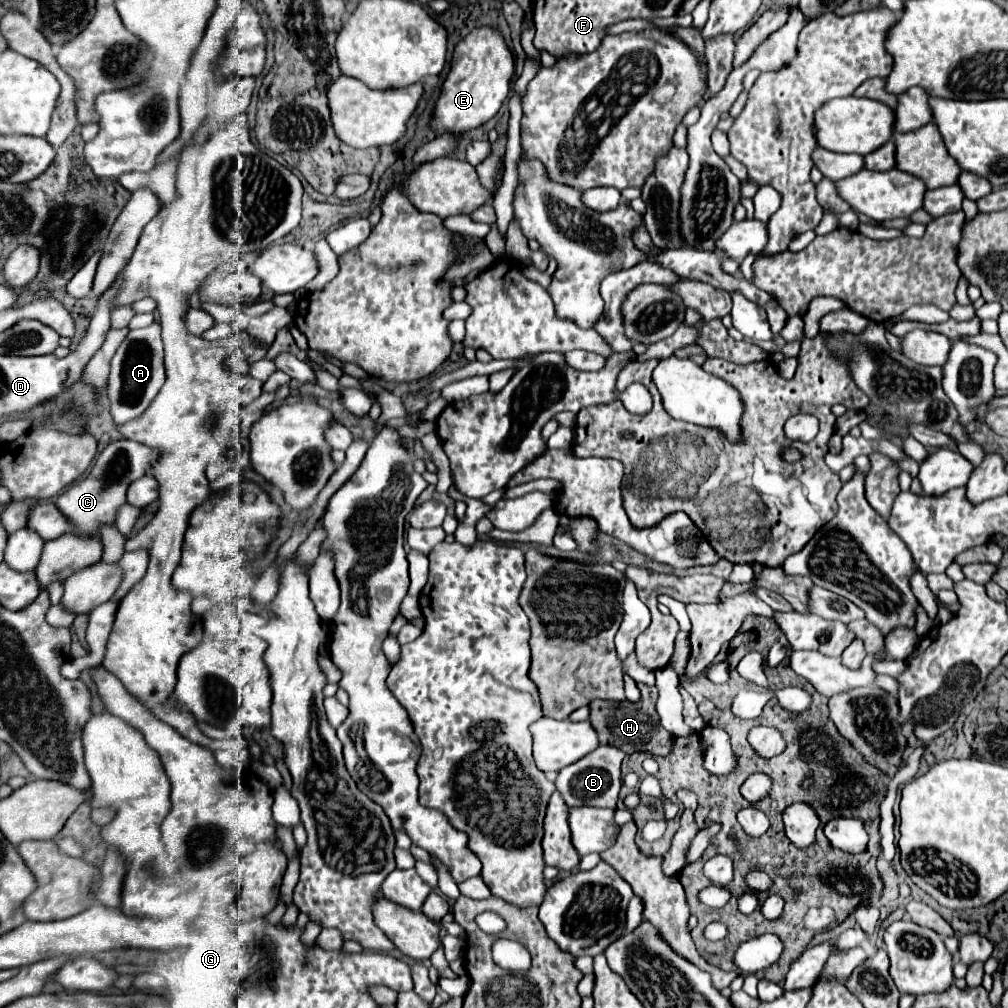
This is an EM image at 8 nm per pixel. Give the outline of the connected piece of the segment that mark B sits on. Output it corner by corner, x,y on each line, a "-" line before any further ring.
600,745
580,761
564,767
558,773
556,789
560,791
562,799
568,807
616,807
618,791
622,787
620,779
620,765
622,765
624,753
612,745

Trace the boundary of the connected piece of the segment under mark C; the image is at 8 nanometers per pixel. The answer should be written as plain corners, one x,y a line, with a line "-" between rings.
118,439
106,445
106,449
98,455
96,463
92,465
90,473
82,479
70,485
58,499
56,507
78,525
78,533
82,535
94,535
98,533
98,525
102,523
114,523
116,509
126,501
126,489
132,481
146,475
146,471
152,467
152,461
156,461
158,453
152,447
146,447
138,441

